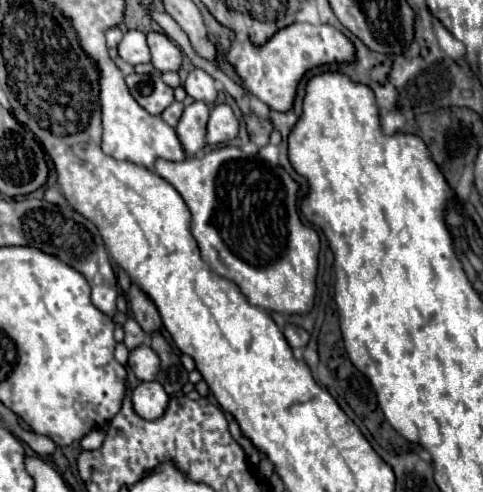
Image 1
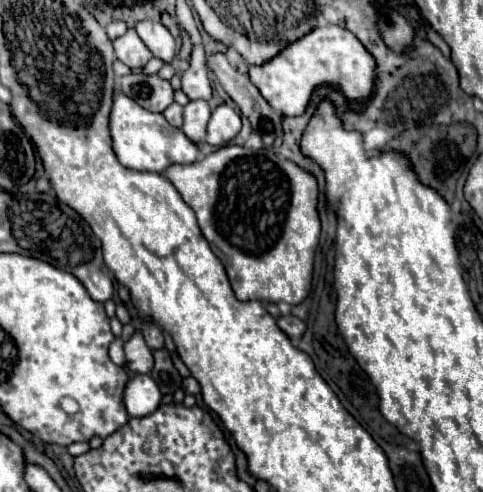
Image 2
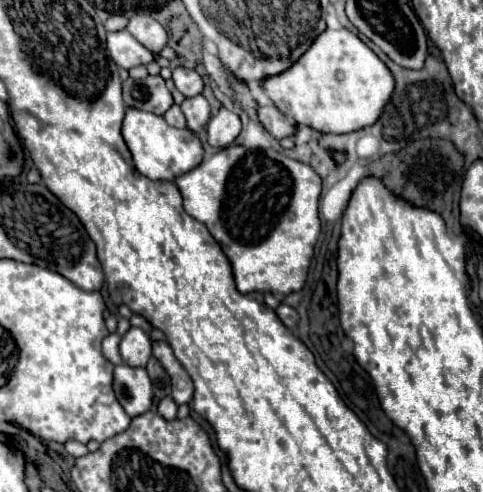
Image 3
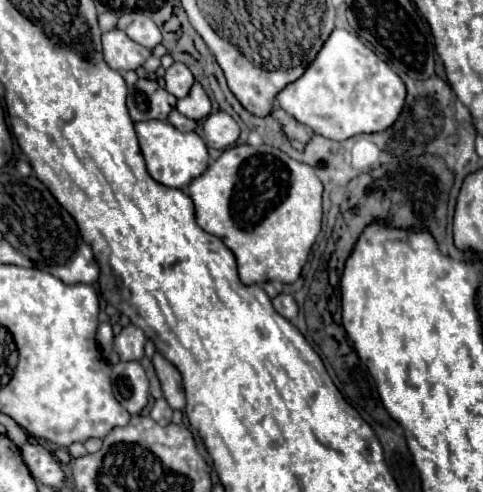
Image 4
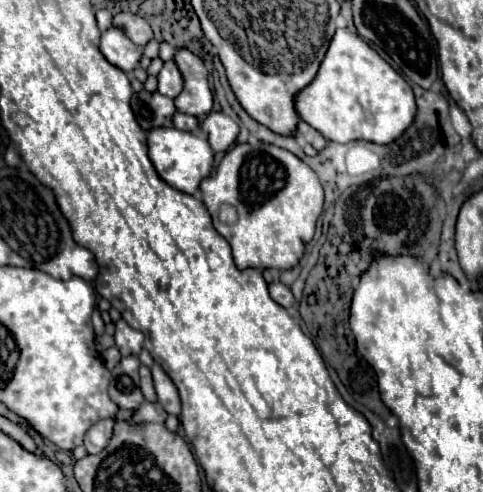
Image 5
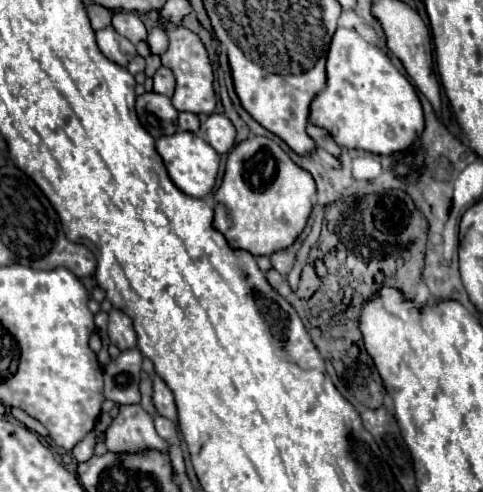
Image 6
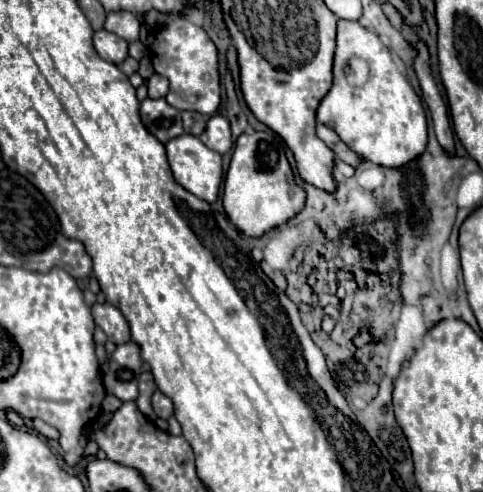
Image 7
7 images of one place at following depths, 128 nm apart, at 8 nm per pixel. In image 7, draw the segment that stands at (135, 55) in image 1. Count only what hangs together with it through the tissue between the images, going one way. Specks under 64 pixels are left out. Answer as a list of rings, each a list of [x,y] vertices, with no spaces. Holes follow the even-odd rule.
[[[108,30],[94,32],[94,48],[102,60],[112,64],[122,64],[122,60],[128,56],[128,44]]]

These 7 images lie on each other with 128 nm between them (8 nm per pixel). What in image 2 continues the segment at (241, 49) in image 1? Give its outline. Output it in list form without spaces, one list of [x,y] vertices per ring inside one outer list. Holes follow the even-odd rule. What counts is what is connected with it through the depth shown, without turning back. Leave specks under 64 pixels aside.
[[[326,26],[314,28],[308,36],[304,36],[304,40],[284,48],[276,60],[270,60],[262,66],[252,66],[250,80],[266,98],[266,102],[282,116],[302,116],[310,104],[312,92],[318,86],[338,90],[346,98],[348,110],[362,114],[376,94],[378,74],[374,56],[350,30],[340,26]]]

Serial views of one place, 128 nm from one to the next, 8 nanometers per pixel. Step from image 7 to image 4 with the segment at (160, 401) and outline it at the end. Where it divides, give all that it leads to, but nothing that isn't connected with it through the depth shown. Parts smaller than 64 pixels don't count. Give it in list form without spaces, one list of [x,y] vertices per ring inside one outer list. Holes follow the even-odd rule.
[[[154,354],[152,358],[152,364],[154,364],[154,370],[158,374],[158,380],[160,380],[160,386],[162,386],[162,394],[168,402],[168,406],[172,410],[184,410],[184,388],[182,388],[182,378],[180,378],[180,372],[162,356],[162,354]]]

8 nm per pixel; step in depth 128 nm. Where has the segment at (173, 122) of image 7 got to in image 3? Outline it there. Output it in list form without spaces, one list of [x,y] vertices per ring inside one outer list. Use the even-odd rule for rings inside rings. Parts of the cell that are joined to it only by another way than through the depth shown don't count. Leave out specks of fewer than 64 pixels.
[[[146,76],[146,78],[128,78],[122,84],[124,90],[124,104],[128,108],[144,110],[162,116],[172,104],[174,98],[166,88],[160,76]]]

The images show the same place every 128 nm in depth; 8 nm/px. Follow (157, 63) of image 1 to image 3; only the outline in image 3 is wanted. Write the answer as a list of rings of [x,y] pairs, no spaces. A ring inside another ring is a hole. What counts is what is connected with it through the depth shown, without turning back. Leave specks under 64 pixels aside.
[[[134,14],[130,20],[128,20],[128,26],[126,30],[142,44],[146,46],[150,52],[158,54],[166,42],[168,42],[168,36],[166,36],[166,30],[150,16],[146,14]]]

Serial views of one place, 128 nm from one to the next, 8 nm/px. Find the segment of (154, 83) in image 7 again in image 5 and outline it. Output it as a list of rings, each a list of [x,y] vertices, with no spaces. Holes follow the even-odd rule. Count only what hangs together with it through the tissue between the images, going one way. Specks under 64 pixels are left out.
[[[172,60],[164,62],[164,68],[158,74],[158,92],[170,98],[176,98],[182,92],[182,76]]]

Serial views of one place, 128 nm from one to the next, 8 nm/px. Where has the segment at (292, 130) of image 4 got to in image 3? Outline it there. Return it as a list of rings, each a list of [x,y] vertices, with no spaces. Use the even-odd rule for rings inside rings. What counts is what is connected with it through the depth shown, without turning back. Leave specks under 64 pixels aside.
[[[260,106],[258,108],[258,118],[262,122],[262,126],[274,136],[274,138],[286,138],[286,136],[294,136],[296,134],[296,124],[292,120],[288,120],[288,116],[284,116],[278,108],[274,106]]]

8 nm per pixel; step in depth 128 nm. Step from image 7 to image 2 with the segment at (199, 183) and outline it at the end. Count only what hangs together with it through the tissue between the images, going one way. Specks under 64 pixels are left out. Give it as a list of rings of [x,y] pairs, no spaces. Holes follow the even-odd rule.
[[[116,92],[112,116],[110,116],[110,134],[114,152],[126,168],[138,172],[156,172],[162,174],[172,164],[192,164],[198,158],[198,146],[180,130],[166,122],[162,114],[148,112],[140,108],[132,98]]]

